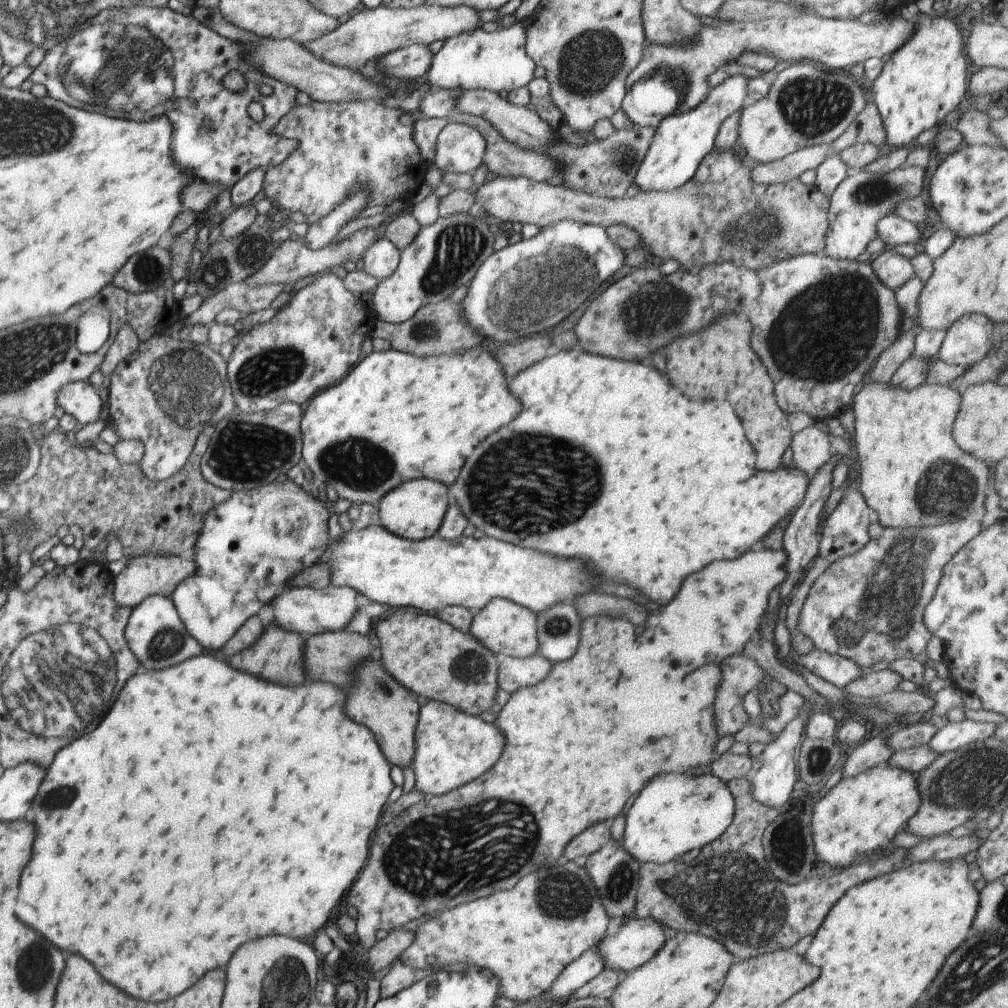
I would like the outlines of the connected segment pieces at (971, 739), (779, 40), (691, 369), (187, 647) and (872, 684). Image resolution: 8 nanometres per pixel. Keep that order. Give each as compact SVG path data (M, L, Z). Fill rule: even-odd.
M964 719L957 723L946 723L929 740L928 746L939 755L967 747L972 743L986 740L995 734L996 724L975 722Z
M804 13L797 17L787 17L785 19L771 18L754 21L753 23L733 23L720 21L715 25L708 25L701 22L701 27L695 36L687 43L682 44L662 44L644 43L643 55L640 62L628 73L625 80L627 91L622 103L623 111L629 120L640 127L657 126L669 115L675 113L687 113L697 107L707 96L710 89L709 76L716 71L723 70L723 66L728 62L734 62L742 56L744 52L760 52L768 56L774 56L778 60L792 62L792 60L814 60L827 66L828 70L840 70L845 68L850 70L857 64L866 62L874 56L882 58L886 54L892 54L902 46L906 39L912 34L915 24L904 20L901 16L893 20L887 19L883 15L882 20L878 20L875 25L863 23L859 18L854 20L827 19L814 13Z
M726 312L708 328L672 340L672 344L666 346L666 374L670 382L682 390L684 396L692 396L692 400L700 400L700 396L724 396L742 420L746 436L756 448L756 466L760 470L774 470L782 465L782 454L791 443L793 432L786 414L776 406L772 377L766 374L760 356L752 352L752 327L749 330L747 322L743 323L740 316Z
M150 595L141 600L129 616L125 637L143 670L160 670L180 664L201 653L201 644L186 630L173 600L162 595Z
M890 667L877 672L865 670L862 678L845 686L844 692L863 699L872 699L895 691L902 679L904 679L903 676Z

